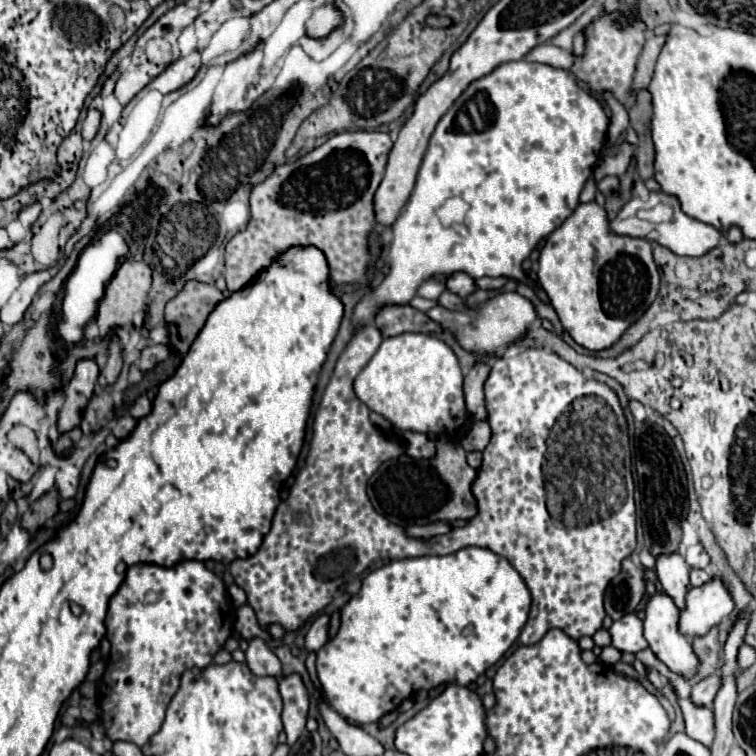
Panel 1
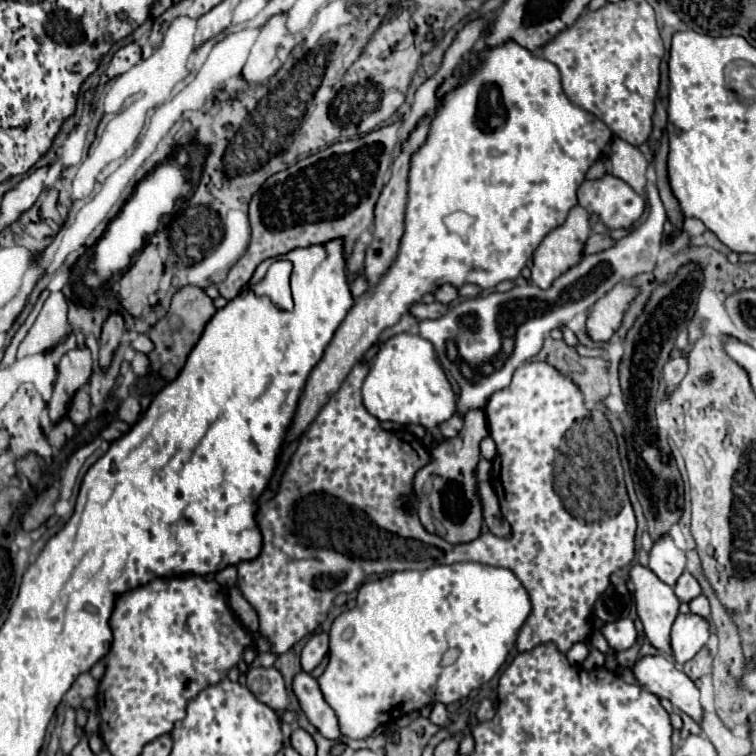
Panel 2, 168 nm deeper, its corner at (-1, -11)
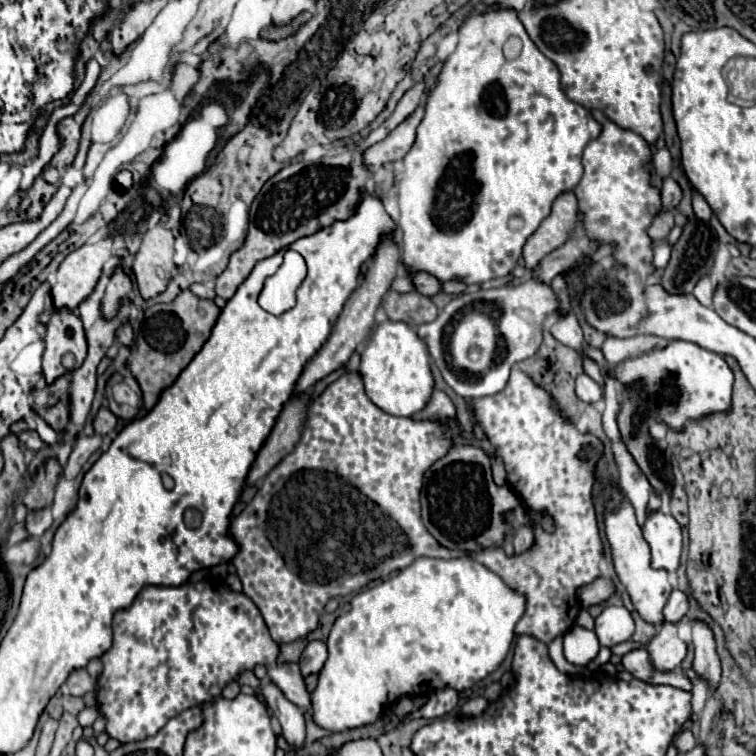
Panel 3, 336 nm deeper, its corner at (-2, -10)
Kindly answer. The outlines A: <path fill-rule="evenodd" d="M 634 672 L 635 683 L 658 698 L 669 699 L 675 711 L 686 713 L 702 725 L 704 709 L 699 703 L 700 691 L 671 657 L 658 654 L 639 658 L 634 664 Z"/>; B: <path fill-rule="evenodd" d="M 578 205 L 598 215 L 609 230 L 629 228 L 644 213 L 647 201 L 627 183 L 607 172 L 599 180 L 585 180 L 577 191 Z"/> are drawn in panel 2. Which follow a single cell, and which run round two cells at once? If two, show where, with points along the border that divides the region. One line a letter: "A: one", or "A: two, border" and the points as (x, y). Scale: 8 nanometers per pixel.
A: one
B: one

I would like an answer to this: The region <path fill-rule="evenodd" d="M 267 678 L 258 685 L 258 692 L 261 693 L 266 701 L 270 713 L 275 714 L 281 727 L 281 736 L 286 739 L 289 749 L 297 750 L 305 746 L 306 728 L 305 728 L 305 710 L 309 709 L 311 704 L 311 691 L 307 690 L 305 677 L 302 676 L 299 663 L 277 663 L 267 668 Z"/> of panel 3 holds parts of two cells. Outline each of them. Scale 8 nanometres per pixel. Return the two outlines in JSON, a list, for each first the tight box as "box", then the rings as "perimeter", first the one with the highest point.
[{"box":[267,663,311,711],"perimeter":[[[277,663],[267,668],[267,681],[275,684],[286,699],[305,711],[311,704],[311,691],[307,690],[305,677],[302,676],[299,663]]]},{"box":[258,680,306,750],"perimeter":[[[263,680],[258,685],[258,692],[261,693],[266,701],[270,713],[275,714],[281,727],[281,736],[286,739],[289,749],[297,750],[305,746],[306,728],[305,711],[295,706],[293,702],[286,699],[281,690],[272,682]]]}]

